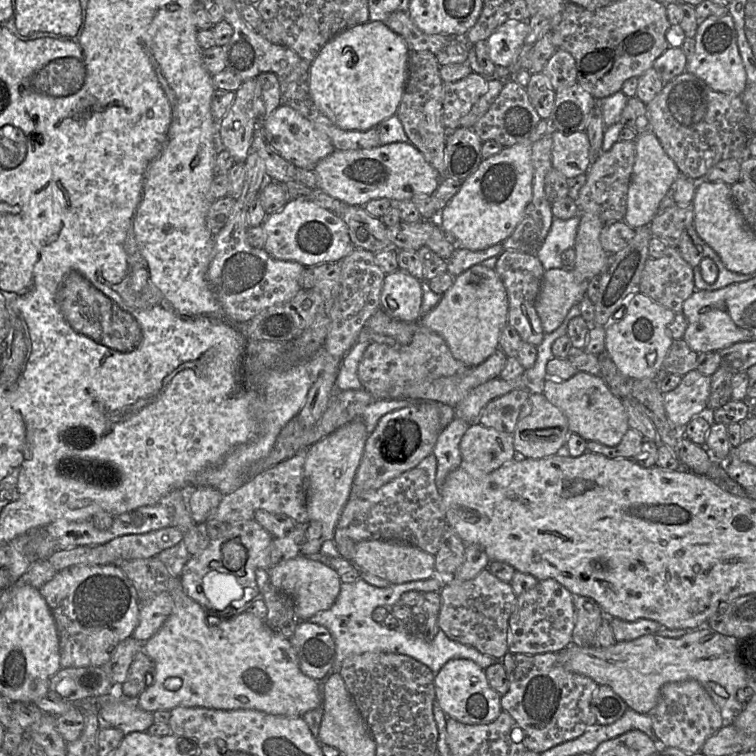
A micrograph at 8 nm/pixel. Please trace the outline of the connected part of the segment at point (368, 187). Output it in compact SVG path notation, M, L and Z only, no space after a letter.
M394 142L387 145L380 145L371 149L356 149L356 150L334 150L331 154L321 159L315 168L313 169L317 177L317 188L321 189L328 195L346 203L349 205L365 206L367 202L379 198L388 198L391 201L400 201L400 200L412 200L415 196L418 195L433 195L436 189L439 186L441 181L440 176L437 170L426 161L423 154L410 142Z

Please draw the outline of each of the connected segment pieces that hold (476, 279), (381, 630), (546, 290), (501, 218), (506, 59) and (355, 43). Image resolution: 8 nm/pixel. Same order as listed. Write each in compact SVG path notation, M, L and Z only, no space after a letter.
M477 264L454 278L452 286L441 295L439 303L419 323L440 335L447 343L453 357L469 367L483 363L499 348L499 339L508 324L508 295L495 269Z
M439 575L416 581L404 582L402 584L391 584L388 587L376 587L359 578L353 583L343 583L340 586L339 595L328 610L316 613L307 621L316 623L327 628L333 637L335 644L335 660L328 673L319 680L319 693L321 705L306 712L302 717L309 727L312 735L318 739L320 724L323 717L324 683L334 673L339 673L342 663L350 655L363 654L366 652L386 652L410 656L429 667L435 674L450 659L465 658L474 661L482 669L493 664L496 659L487 654L481 653L476 648L451 640L439 629L433 639L425 639L408 633L403 625L396 629L388 629L383 623L375 622L372 612L376 607L392 607L400 601L403 593L416 590L422 593L439 591L443 586L443 580Z
M552 268L544 272L535 309L543 331L549 334L564 321L574 305L579 305L589 281L577 281L571 268Z
M541 119L528 140L505 147L498 154L483 159L478 169L462 182L459 191L438 215L438 225L455 244L455 248L479 251L504 242L512 234L522 220L526 206L532 198L534 179L532 144L538 141L549 129L551 129L549 120Z
M510 20L499 26L487 39L488 54L495 65L509 67L525 44L528 21Z
M368 21L328 41L310 65L310 94L317 108L344 130L367 131L397 114L408 79L410 49L384 22Z

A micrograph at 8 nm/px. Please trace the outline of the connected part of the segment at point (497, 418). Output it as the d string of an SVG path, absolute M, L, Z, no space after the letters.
M515 389L490 401L483 408L478 423L498 431L513 433L521 408L529 395L528 389Z

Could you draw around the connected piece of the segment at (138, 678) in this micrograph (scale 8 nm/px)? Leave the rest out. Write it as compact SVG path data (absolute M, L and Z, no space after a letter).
M144 650L139 651L129 668L126 680L116 686L118 692L130 698L137 698L149 685L154 677L154 664Z

